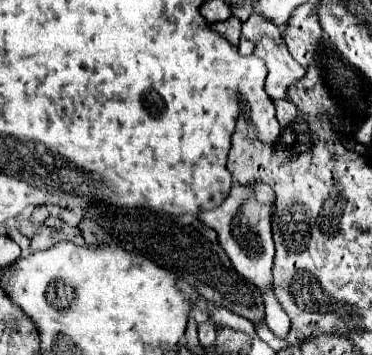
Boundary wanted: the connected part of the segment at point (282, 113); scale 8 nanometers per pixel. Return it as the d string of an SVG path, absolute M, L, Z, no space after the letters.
M286 99L274 100L274 105L276 109L276 118L281 128L288 126L287 124L292 122L292 120L299 114L296 106L291 102L288 102Z

